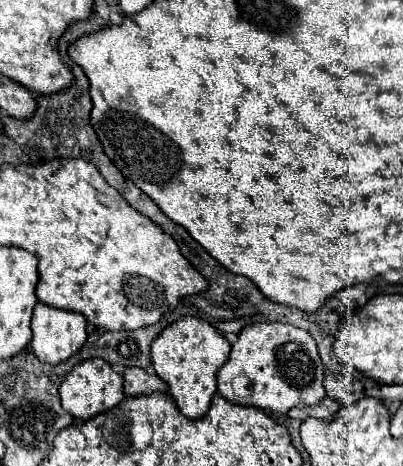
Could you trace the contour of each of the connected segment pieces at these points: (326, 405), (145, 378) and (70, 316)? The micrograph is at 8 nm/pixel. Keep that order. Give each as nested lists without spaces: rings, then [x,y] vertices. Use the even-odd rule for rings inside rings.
[[[324,397],[320,403],[312,405],[312,407],[302,407],[302,409],[292,409],[288,411],[288,417],[292,419],[306,419],[306,417],[318,417],[318,419],[334,419],[336,411],[340,409],[340,403],[330,399],[330,397]]]
[[[128,367],[124,371],[124,393],[126,397],[130,395],[144,395],[144,393],[154,393],[154,391],[166,391],[166,383],[140,367]]]
[[[36,303],[34,315],[32,315],[32,341],[30,351],[44,363],[62,363],[70,355],[74,355],[86,341],[86,319],[80,313],[48,307],[44,303]]]

